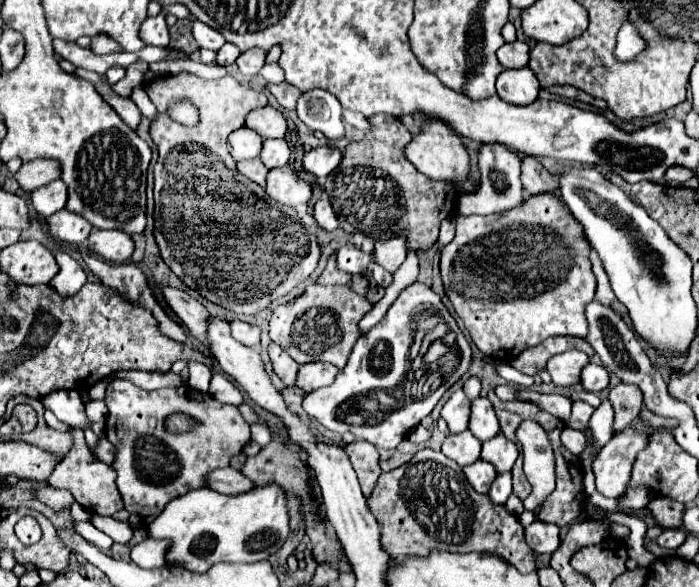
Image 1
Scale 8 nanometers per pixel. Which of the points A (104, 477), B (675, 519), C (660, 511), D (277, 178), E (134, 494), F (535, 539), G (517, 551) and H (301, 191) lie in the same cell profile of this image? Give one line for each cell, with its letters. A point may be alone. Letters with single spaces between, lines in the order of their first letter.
A
B C
D H
E
F
G

